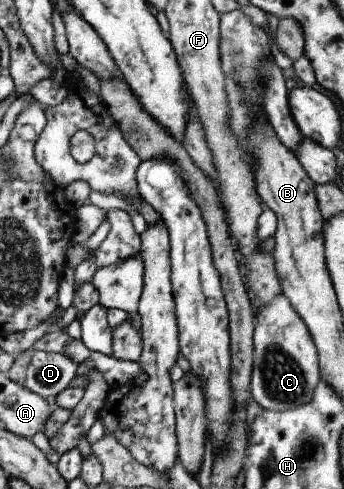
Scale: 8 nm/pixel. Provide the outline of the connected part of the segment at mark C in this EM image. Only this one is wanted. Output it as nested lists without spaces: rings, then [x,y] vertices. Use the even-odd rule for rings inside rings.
[[[283,294],[264,307],[257,306],[254,317],[254,363],[250,394],[263,409],[283,412],[309,404],[321,382],[318,354],[305,321]]]

